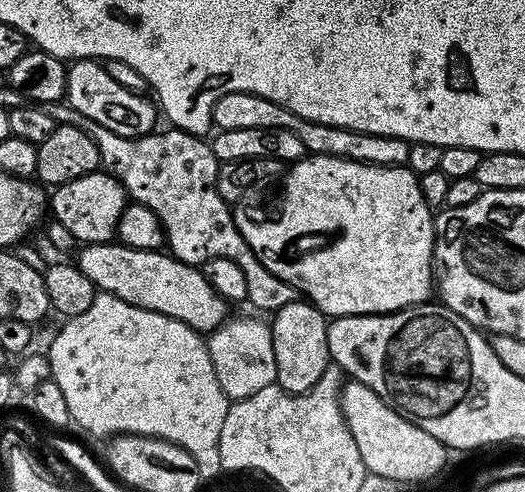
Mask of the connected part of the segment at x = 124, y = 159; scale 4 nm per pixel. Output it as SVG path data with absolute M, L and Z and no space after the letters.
M66 102L48 104L46 110L56 124L77 126L85 130L93 142L97 142L102 171L117 178L123 191L134 203L149 206L149 210L157 214L163 227L165 248L170 255L196 266L213 258L229 258L229 262L237 262L245 274L247 300L256 308L256 313L274 314L297 298L295 288L272 274L259 261L257 254L253 254L249 242L241 238L241 230L237 230L235 225L232 205L225 203L217 190L221 162L206 139L178 130L156 131L145 136L122 136L85 118L85 114L73 110Z

